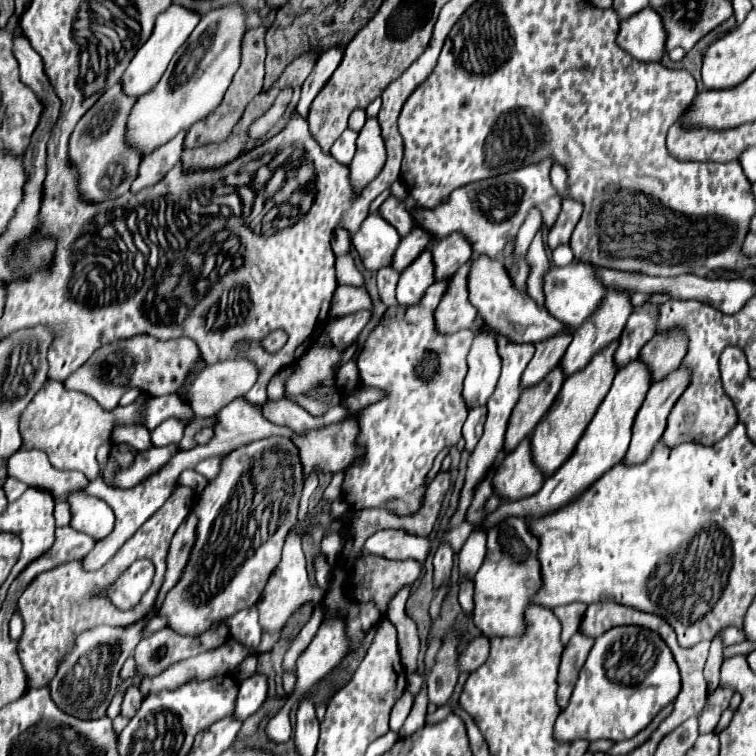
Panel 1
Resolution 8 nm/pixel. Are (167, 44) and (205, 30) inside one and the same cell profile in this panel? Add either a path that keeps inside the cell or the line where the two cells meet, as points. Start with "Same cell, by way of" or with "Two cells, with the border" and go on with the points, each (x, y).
Two cells, with the border (137, 98), (150, 91), (162, 78), (176, 51), (188, 40), (192, 31), (200, 22), (201, 15)

